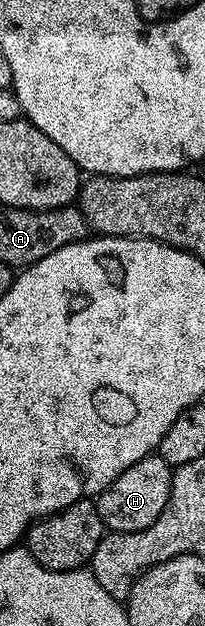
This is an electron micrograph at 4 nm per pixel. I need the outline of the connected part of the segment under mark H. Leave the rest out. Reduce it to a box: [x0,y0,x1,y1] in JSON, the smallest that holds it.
[95,453,173,534]

